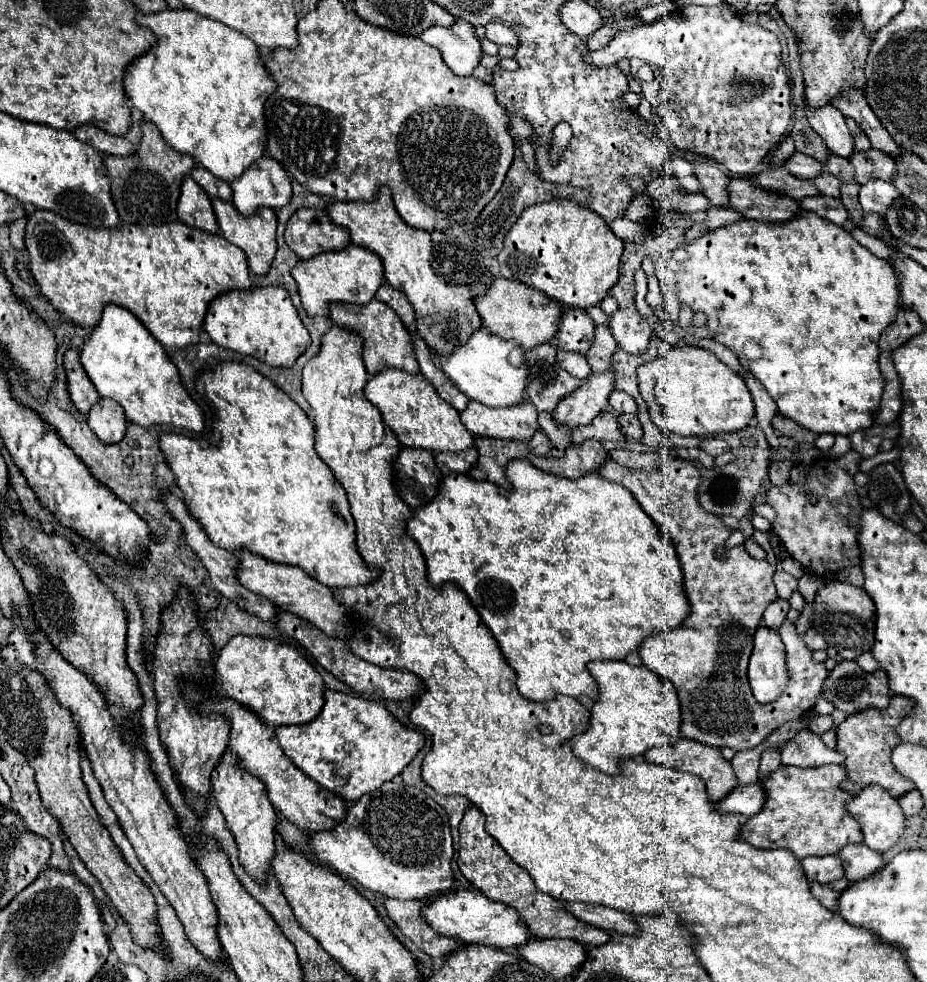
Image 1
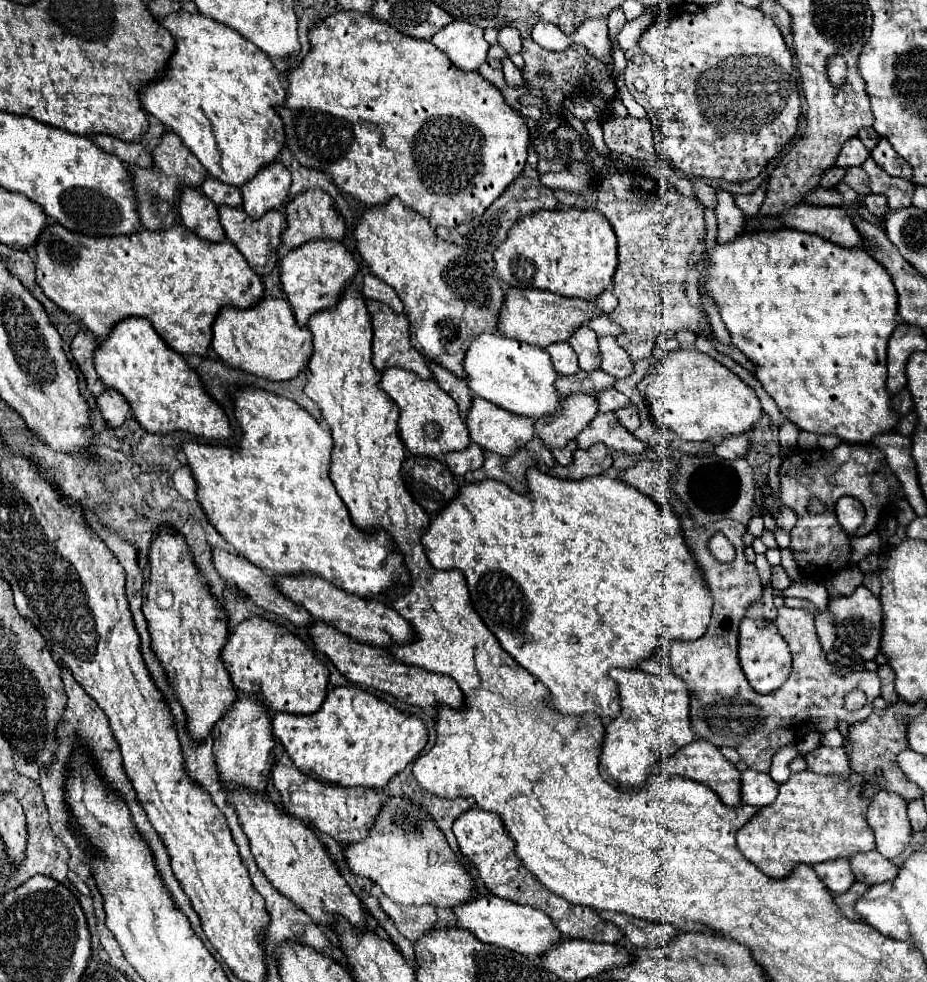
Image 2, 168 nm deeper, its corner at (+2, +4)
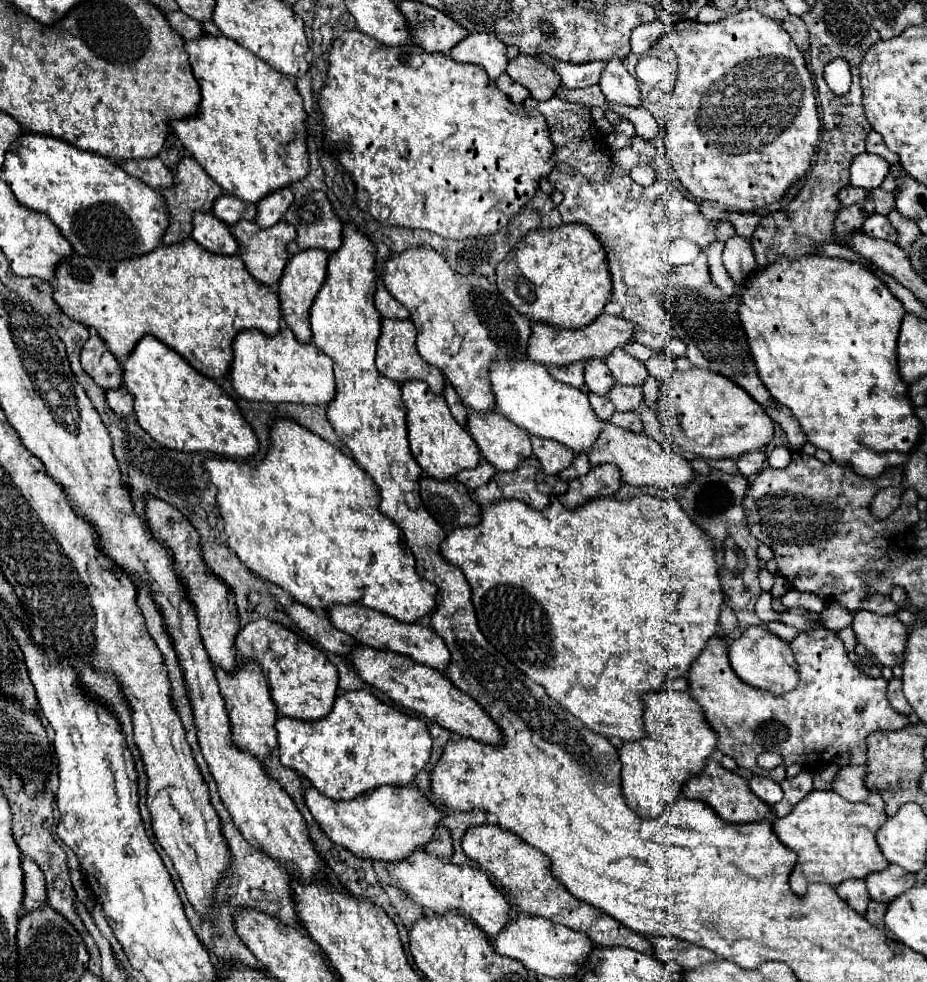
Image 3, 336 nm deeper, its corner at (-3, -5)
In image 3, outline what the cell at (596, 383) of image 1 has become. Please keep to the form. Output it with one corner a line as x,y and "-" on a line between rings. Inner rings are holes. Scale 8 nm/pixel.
532,437
532,451
538,457
546,475
556,475
558,471
564,471
574,459
572,451
560,447
560,443
556,441
548,441
542,437

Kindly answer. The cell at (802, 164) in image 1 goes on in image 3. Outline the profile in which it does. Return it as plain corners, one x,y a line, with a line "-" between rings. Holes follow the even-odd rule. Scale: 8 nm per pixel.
846,187
844,191
840,191
840,203
844,205
844,207
848,207
848,205
854,205
854,203
864,203
866,201
866,195
868,195
868,191
864,191
864,189
860,189
860,187

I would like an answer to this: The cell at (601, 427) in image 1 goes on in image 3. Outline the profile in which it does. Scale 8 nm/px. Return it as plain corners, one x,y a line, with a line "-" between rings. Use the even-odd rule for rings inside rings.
606,423
604,431
600,433
600,439
596,441
596,447
590,451
588,455
590,465
604,465
604,463
614,463
620,469
622,481
626,485
634,485
634,487
660,487
660,489
668,489
668,487
686,487
688,483
692,483
694,479
694,469
692,465
672,453
662,449
654,439
646,437
644,433
632,433
626,429
620,429
612,423

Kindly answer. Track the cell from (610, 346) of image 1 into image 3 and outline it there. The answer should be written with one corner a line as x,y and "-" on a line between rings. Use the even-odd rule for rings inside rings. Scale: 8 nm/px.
614,351
606,359
606,363
608,363
614,379
620,385
642,385
646,381
646,377
648,377
648,371
646,371
644,363
634,359
626,351

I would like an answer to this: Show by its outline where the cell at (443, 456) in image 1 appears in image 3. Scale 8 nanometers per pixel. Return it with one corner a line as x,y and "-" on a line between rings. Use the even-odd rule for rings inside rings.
482,459
482,461
478,463
478,467
460,471
460,473
456,475
456,479
458,479
460,483
464,483
468,489
478,489
478,487
486,485
486,483
492,479
494,473
496,473
496,469
494,469
488,461

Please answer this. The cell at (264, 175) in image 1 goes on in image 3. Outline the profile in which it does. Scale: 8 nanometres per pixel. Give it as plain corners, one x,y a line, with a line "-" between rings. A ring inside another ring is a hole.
290,187
286,189
280,189
280,191
274,191
272,195
266,195
264,201
256,203
256,209
258,209
258,215
256,215
256,223
264,229
280,223
280,219
284,217
288,205
292,203
294,195
290,191

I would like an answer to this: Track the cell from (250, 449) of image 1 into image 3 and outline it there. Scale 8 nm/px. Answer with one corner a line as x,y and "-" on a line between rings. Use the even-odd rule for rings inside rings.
278,419
272,425
272,447
270,453
266,455
266,459
258,465
246,465
246,463
238,463
238,461
226,461
226,459
208,459
206,467
210,473
210,481
218,487
218,507
220,507
220,515
224,519
224,531
228,535
228,547
238,555
238,559
250,569
254,571
258,577
282,587
284,591
288,591
298,603
310,607
310,609
324,609
328,611
328,607
332,605
364,605
370,607
374,611
380,611
384,615
390,615
402,623
416,623
418,619
426,617
428,613
434,611
436,607
436,585
422,579
416,569
414,569
414,555
412,551
408,551
408,547
404,545
404,535
402,531
392,523
392,519
388,519
386,515
380,513
378,509
378,487
376,483
370,479
370,475
348,455
344,455
340,449
336,449
334,445
330,445
324,439
316,439
316,435
312,435
312,431
304,431
304,427
296,427
294,423
288,423
288,419

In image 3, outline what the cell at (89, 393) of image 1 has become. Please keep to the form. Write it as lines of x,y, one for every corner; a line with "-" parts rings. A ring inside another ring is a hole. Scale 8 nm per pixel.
92,333
82,347
82,367
102,389
118,389
122,385
122,367
108,351
100,335

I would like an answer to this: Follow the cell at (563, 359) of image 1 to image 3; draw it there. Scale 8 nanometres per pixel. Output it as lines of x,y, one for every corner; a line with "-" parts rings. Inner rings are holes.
572,363
572,367
548,367
548,373
566,385
584,387
584,363

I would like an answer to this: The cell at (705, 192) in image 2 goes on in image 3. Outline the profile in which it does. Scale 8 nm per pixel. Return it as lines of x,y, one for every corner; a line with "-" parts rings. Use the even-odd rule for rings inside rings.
720,221
720,223
718,223
718,229
716,229
716,237
718,237
722,243
726,243
732,235
736,235
732,223
728,223
728,221

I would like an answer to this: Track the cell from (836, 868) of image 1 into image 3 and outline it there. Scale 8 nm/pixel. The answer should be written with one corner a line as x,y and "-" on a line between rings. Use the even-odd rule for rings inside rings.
848,879
840,885
836,885
836,893
852,907
856,909
860,915
866,913
866,907
870,903
870,895
866,889
866,883
862,879

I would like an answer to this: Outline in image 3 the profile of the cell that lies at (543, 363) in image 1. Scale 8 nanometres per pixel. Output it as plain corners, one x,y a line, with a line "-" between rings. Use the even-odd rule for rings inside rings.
616,385
608,393
608,399
614,403
616,411
636,411
642,403
642,389
628,387
628,385

